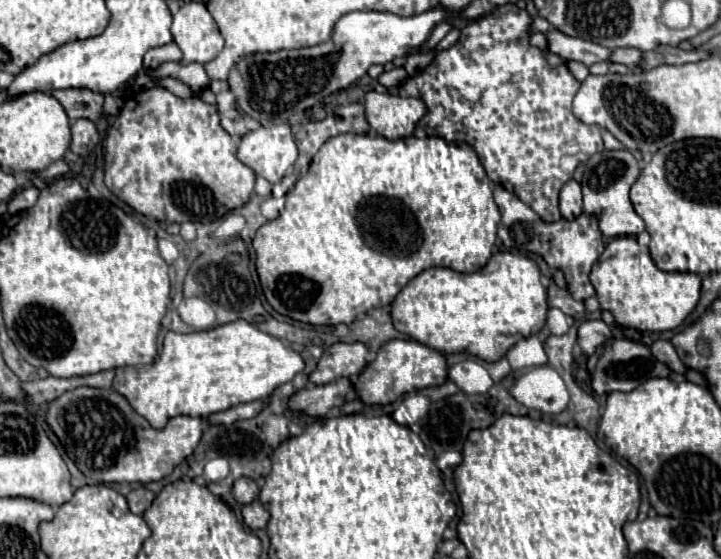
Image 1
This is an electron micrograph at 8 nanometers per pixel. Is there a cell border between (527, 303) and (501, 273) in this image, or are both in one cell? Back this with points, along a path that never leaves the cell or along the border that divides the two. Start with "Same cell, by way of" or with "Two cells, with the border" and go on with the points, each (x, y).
Same cell, by way of (512, 289)

